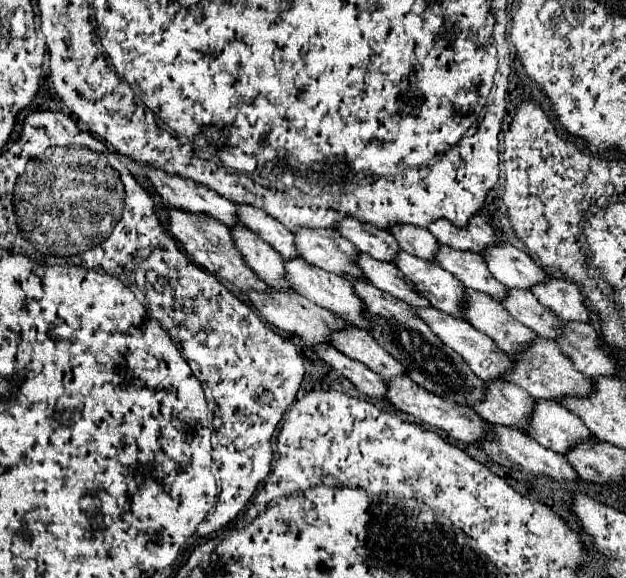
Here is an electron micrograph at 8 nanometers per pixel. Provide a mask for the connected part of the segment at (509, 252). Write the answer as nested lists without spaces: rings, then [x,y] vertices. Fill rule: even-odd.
[[[509,243],[487,249],[487,257],[483,259],[487,261],[491,275],[509,289],[531,289],[551,279],[525,251],[515,249]]]

